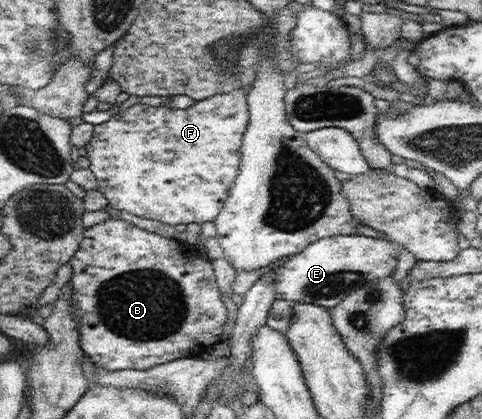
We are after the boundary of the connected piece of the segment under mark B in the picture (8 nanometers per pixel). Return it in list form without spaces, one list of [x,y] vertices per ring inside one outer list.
[[[112,216],[106,222],[87,227],[78,251],[68,263],[73,269],[71,315],[79,323],[80,345],[93,367],[110,371],[147,370],[180,358],[198,358],[211,350],[224,333],[228,310],[220,298],[213,262],[201,258],[196,245],[164,238]]]

